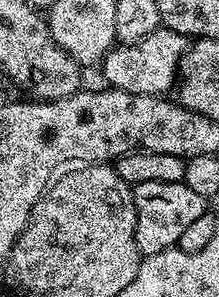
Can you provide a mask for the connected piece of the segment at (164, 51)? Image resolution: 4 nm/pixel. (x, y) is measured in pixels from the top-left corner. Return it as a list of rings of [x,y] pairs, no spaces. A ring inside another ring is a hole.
[[[162,28],[149,32],[149,36],[139,38],[135,42],[112,46],[101,63],[103,78],[113,90],[124,90],[134,94],[166,95],[167,89],[176,85],[184,54],[187,52],[189,40],[172,30]]]

